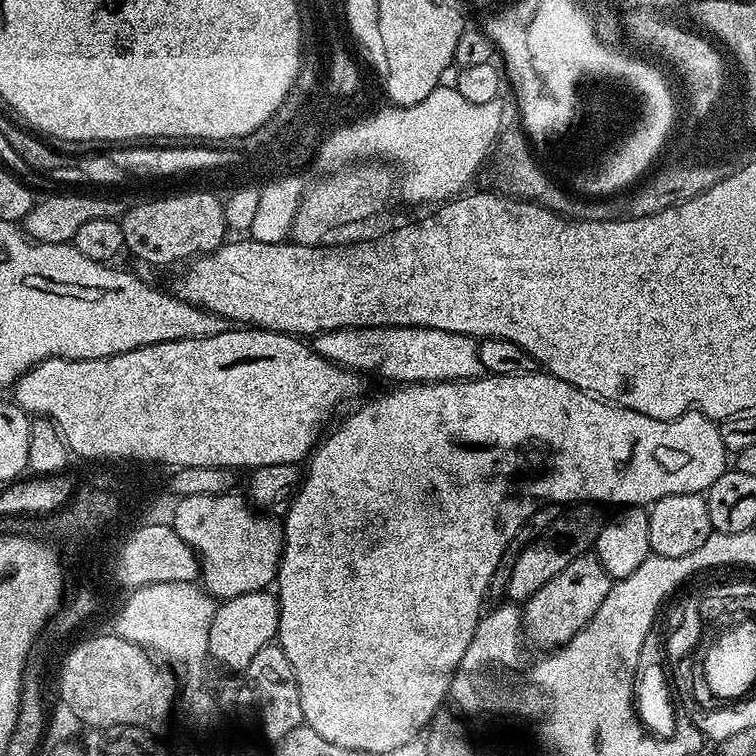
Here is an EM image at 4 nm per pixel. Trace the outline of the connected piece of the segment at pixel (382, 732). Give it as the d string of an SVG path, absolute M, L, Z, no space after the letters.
M533 370L531 372L522 372L519 376L494 376L491 374L481 375L475 380L439 380L436 384L400 384L392 386L389 392L384 392L381 396L376 396L373 400L368 400L361 406L357 412L352 412L344 421L341 422L340 428L336 428L332 433L329 431L312 449L306 460L306 471L304 472L304 483L300 492L297 494L292 503L286 509L288 517L282 520L284 530L284 549L280 555L280 568L276 571L274 581L274 592L280 602L280 630L278 633L278 643L280 649L290 658L290 666L296 675L296 685L298 694L302 702L302 714L304 715L304 724L313 728L326 742L334 742L334 746L346 746L350 750L366 750L370 754L383 752L389 754L397 750L398 746L405 745L406 742L417 739L427 729L428 723L437 712L441 711L440 704L445 699L449 699L450 693L454 687L452 679L458 676L460 672L460 663L466 654L466 646L474 638L474 630L478 626L482 615L482 609L485 607L484 595L488 592L488 587L492 584L492 575L496 572L496 567L500 564L500 559L504 556L504 551L508 548L508 543L519 537L520 529L538 510L546 503L567 506L575 500L584 500L580 502L592 502L588 500L597 500L600 504L616 504L615 506L651 506L657 500L673 496L674 494L697 494L707 493L709 486L714 483L719 476L729 467L730 453L724 447L722 434L720 433L717 421L711 420L709 416L703 416L701 412L690 411L684 415L674 418L673 420L659 420L658 418L646 418L646 414L638 414L629 408L622 408L619 404L613 404L609 401L599 399L592 395L591 392L583 392L580 388L570 386L570 382L562 382L557 376L550 376L543 370Z

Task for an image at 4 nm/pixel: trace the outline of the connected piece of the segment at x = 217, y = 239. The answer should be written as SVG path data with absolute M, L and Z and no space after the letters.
M184 192L181 196L164 196L161 200L148 200L145 204L134 205L133 208L131 205L124 215L119 217L124 247L129 253L132 251L138 259L145 260L148 264L157 264L160 268L166 267L167 264L176 264L179 260L188 262L197 256L209 255L226 240L224 207L221 197L216 197L212 192Z

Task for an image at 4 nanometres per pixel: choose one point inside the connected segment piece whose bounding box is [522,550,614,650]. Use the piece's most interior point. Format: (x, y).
(567, 603)

